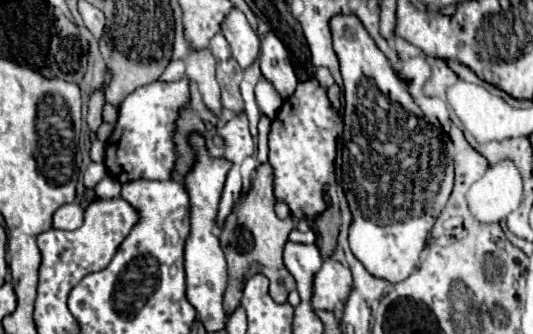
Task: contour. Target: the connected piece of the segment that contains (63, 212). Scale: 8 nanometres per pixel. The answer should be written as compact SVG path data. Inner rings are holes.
M78 203L62 205L56 209L56 213L52 217L52 227L62 229L62 231L78 229L82 225L82 215L84 215L84 209Z

